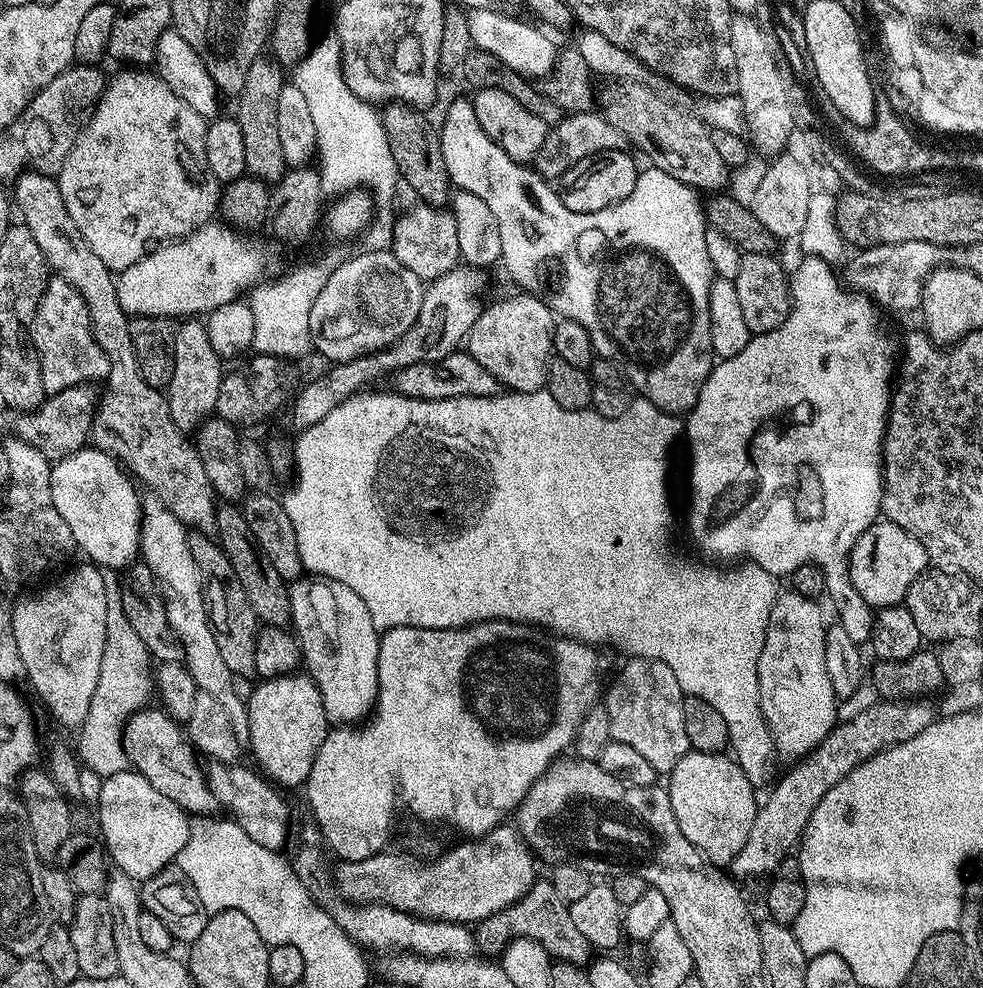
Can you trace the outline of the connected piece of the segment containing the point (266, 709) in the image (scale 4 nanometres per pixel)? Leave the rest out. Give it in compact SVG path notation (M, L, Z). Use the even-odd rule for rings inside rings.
M307 674L275 676L273 680L261 679L259 683L253 687L246 702L250 718L247 747L257 760L259 771L273 785L281 789L307 785L314 758L318 758L318 750L330 731L326 706L322 706L322 694Z

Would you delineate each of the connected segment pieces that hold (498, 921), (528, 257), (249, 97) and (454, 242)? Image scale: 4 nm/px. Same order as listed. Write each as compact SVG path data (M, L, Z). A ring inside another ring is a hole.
M540 878L530 886L530 890L518 902L514 902L509 908L504 908L498 914L487 916L474 928L474 944L477 949L484 952L499 954L503 952L509 940L521 936L538 942L548 951L553 961L565 960L571 964L587 965L593 959L594 949L592 945L582 938L578 926L568 916L569 905L554 894L554 886L551 879Z
M471 99L456 100L444 112L444 121L439 121L438 131L440 133L440 145L442 146L442 159L446 162L448 178L459 191L478 194L486 206L490 206L490 214L498 222L498 234L502 238L502 254L500 260L506 271L512 275L514 283L518 284L525 293L546 297L546 303L557 317L582 322L590 334L590 342L594 346L596 356L602 360L613 360L620 365L620 371L624 374L624 379L630 385L640 391L639 395L643 399L649 400L654 406L658 406L663 412L673 414L687 413L696 404L696 399L700 393L700 387L706 382L706 378L712 373L714 363L714 353L712 351L712 339L710 338L710 310L708 309L708 299L710 298L710 286L714 279L714 273L710 266L710 254L706 254L706 208L698 197L697 189L688 184L678 184L676 178L670 178L662 170L651 166L645 167L637 175L634 182L634 190L626 194L622 202L614 206L606 206L606 210L594 210L590 214L578 214L574 210L566 210L566 206L560 201L559 191L554 190L553 185L539 176L535 167L528 164L519 164L478 126L478 118L474 114L474 106Z
M268 54L257 56L246 73L246 82L235 101L234 119L242 126L242 142L246 146L247 175L255 176L265 184L275 185L284 177L288 168L286 158L282 158L282 142L278 138L278 94L286 83L285 69L279 60Z
M423 202L403 209L395 217L392 225L390 251L396 255L398 262L402 262L402 266L406 266L406 270L414 270L414 274L418 274L420 280L431 282L446 274L461 263L458 226L451 211L444 206Z

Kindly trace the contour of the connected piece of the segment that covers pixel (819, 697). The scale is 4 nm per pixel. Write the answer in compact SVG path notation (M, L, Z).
M791 590L781 591L772 604L762 654L758 654L758 690L764 721L772 735L773 749L779 755L781 752L782 755L789 756L792 762L813 752L838 723L838 699L826 672L823 650L826 621L824 622L824 616L816 604L819 603L811 596L803 596Z

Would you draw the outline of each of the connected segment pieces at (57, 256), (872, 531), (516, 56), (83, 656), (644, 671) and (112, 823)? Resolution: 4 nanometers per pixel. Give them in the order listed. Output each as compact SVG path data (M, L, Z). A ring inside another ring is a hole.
M25 170L16 177L14 187L16 187L14 208L15 211L16 208L20 211L19 219L28 227L30 234L34 234L34 242L38 242L38 250L42 250L49 269L66 282L70 282L70 286L74 286L78 294L82 294L86 302L86 310L90 314L94 338L98 346L102 346L110 362L106 381L108 389L99 397L98 407L92 418L91 443L100 451L115 456L121 465L141 485L144 483L151 495L157 496L184 525L191 526L197 532L211 533L216 527L218 497L212 491L210 478L206 478L206 470L202 466L202 458L198 458L195 443L181 432L174 418L170 418L165 393L161 389L150 387L142 378L134 354L134 342L130 342L130 326L128 325L130 317L122 310L122 302L118 302L116 276L108 269L106 262L102 262L102 258L98 258L98 254L94 254L94 250L90 250L90 246L81 238L80 231L74 226L62 202L59 183L53 177Z
M878 518L854 542L848 555L848 573L854 590L862 594L869 608L888 608L892 604L903 605L904 596L913 582L925 572L930 561L922 542L914 538L902 526L889 520Z
M476 8L467 13L473 45L494 54L494 58L506 62L506 66L510 66L510 70L518 74L529 78L547 77L556 67L558 45L547 36L549 33L543 27L535 23L527 24L524 20L515 20L512 17L515 15L504 10L499 11L495 12L492 8Z
M84 562L84 565L68 571L56 582L26 595L13 605L12 625L25 677L30 680L31 686L58 723L73 729L80 727L88 714L92 694L97 686L104 652L106 588L103 571L97 565Z
M633 656L625 661L620 673L613 678L608 693L606 688L602 696L602 706L610 718L610 734L613 740L626 742L626 746L631 746L636 753L644 755L646 762L650 762L650 766L654 766L658 774L667 774L690 750L686 738L686 722L682 719L684 691L678 686L678 678L674 678L666 662L651 660L645 656Z
M127 770L102 779L100 832L111 863L134 882L143 882L169 867L186 846L190 816L176 802L154 790L150 782L135 770Z

